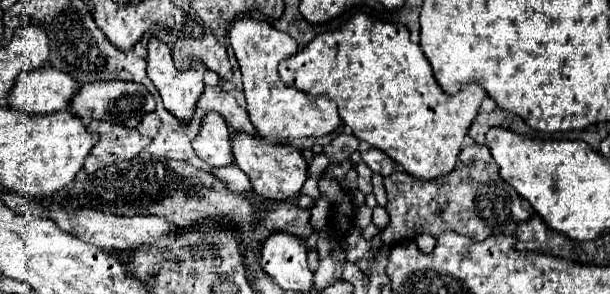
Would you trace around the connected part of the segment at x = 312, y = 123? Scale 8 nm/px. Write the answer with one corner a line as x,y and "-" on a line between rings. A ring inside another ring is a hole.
242,17
242,19
236,19
236,23
232,23
230,45
234,49
234,55
236,55
240,71
242,71
244,95
246,95
246,103
248,103
248,107
246,107
248,117
250,117
252,125
256,127
258,137
264,143
268,143
268,145
284,145
288,139
322,137
322,135
328,135
328,133
332,133
332,131
336,131
340,127
340,123
342,123
340,115
336,111
336,105
330,99
324,99
324,97
310,99
310,95
304,95
302,91
296,91
296,89
290,89
290,87
284,87
284,83
280,81
278,63
288,59
288,57
292,57
296,53
296,49
298,49
298,43
288,33
274,29
266,21
258,21
254,17

